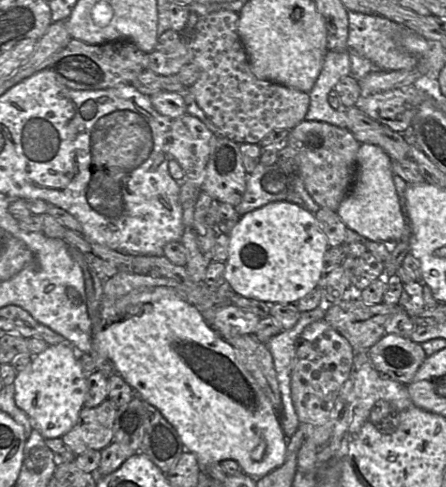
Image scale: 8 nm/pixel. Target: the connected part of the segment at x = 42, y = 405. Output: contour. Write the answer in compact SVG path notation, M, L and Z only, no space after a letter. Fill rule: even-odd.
M49 345L47 349L32 356L30 364L17 372L13 382L14 400L18 408L23 410L44 439L61 438L77 423L81 409L84 407L87 374L82 369L79 355L70 345Z

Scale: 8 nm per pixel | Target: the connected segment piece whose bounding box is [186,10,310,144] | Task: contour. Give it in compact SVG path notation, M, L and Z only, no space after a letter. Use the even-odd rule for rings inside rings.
M218 10L198 19L191 33L191 48L193 61L200 70L199 79L187 92L191 93L209 120L220 128L226 136L237 143L260 143L271 131L277 129L291 130L305 116L310 106L310 96L307 92L294 90L275 82L256 78L250 70L248 58L238 35L239 13Z

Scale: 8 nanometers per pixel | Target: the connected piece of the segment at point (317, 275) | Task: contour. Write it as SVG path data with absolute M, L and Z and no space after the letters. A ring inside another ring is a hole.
M290 201L270 202L241 216L232 230L225 279L232 292L266 303L296 303L318 287L329 248L315 214Z

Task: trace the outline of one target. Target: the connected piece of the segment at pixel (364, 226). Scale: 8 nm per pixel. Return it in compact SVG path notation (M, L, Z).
M362 143L356 155L353 185L336 213L343 223L364 238L383 243L398 242L404 232L403 218L393 181L392 160L378 145Z

